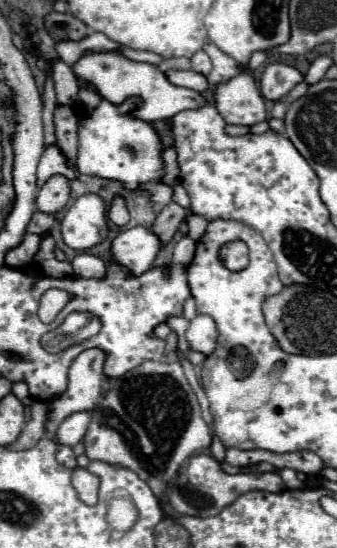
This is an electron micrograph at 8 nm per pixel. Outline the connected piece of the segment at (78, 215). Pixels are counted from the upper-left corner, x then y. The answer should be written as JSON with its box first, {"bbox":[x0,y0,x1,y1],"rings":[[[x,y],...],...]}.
{"bbox":[62,193,106,251],"rings":[[[86,193],[68,209],[62,219],[64,243],[72,249],[86,251],[106,237],[106,205],[100,195]]]}

